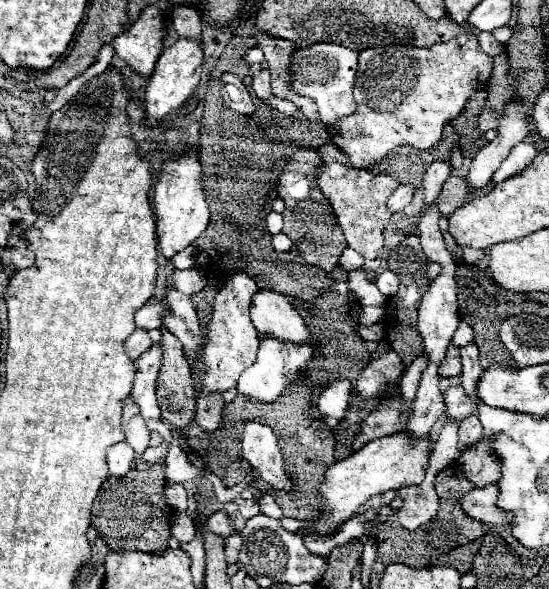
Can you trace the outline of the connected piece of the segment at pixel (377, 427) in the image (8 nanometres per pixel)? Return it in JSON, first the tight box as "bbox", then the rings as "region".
{"bbox":[351,394,407,450],"region":[[[397,394],[395,398],[389,398],[389,400],[381,400],[379,406],[361,422],[359,434],[355,436],[355,440],[351,444],[353,450],[359,450],[367,442],[377,440],[381,436],[405,430],[407,418],[401,414],[401,408],[403,408],[401,394]]]}

